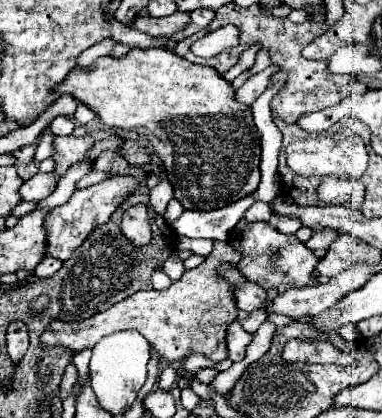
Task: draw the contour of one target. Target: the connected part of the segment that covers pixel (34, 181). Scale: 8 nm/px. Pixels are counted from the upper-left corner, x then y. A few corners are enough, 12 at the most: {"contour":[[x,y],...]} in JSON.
{"contour":[[36,174],[20,188],[24,200],[44,200],[56,188],[56,176]]}

